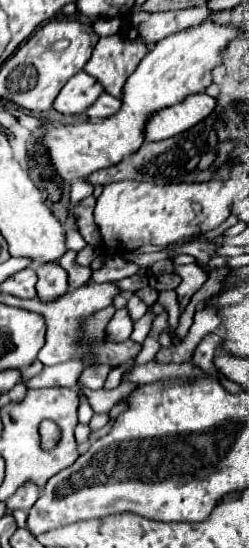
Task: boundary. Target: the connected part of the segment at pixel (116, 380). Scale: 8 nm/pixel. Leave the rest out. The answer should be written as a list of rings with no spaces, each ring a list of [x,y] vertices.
[[[128,361],[126,365],[122,365],[122,367],[118,367],[118,369],[112,369],[112,371],[108,373],[108,377],[106,377],[104,389],[114,389],[114,387],[118,387],[118,385],[120,385],[120,379],[122,379],[122,371],[124,371],[130,363],[132,363],[132,361]]]

